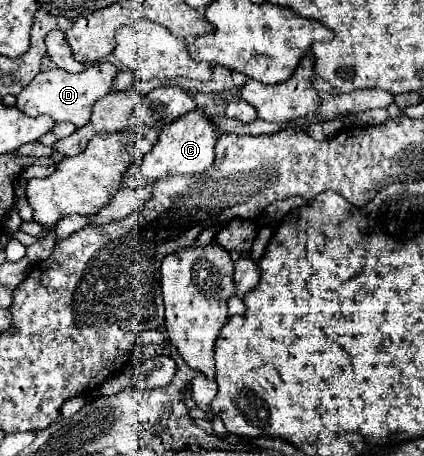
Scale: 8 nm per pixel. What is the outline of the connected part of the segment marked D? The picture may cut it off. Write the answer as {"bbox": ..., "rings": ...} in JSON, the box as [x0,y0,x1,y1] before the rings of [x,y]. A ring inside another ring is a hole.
{"bbox":[17,62,117,128],"rings":[[[111,62],[93,64],[85,72],[79,72],[79,74],[71,74],[61,68],[43,70],[33,78],[29,86],[21,90],[21,94],[17,96],[17,108],[33,118],[47,114],[55,122],[73,122],[77,128],[81,128],[89,122],[93,104],[99,98],[103,98],[107,92],[111,92],[115,74],[117,74],[117,68]]]}

